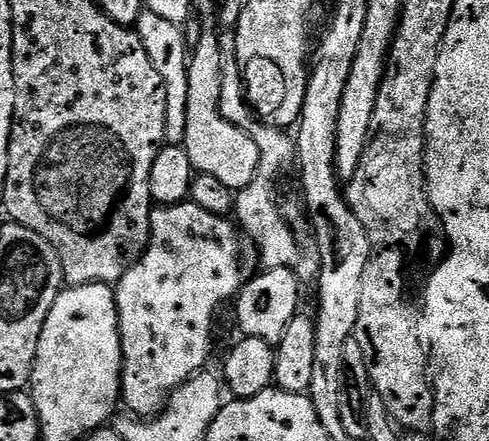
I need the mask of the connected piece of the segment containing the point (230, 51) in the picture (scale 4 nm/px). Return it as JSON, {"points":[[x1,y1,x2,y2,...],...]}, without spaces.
{"points":[[228,38,221,39,220,44,224,75,224,81,222,82,221,86,220,113,225,117,225,119,236,125,239,129,246,129,247,133,252,136,254,142,257,143,258,154,260,155,260,165,258,171,259,178,254,179,247,188,243,189,243,191,241,191,239,195,235,197,234,216,238,221,239,227,246,233,247,239,251,241,251,243,258,249,259,259,260,256,262,259,264,259,264,262,262,262,264,268,292,268,293,266,296,266,296,263,298,263,300,260,300,244,298,241,296,241,299,239,297,233,293,232,292,229,284,223,284,219,280,217,278,202,274,197,274,192,272,196,272,184,268,180,274,179,275,176,287,166,287,164,289,167,289,165,293,163,294,140,287,131,281,130,279,128,269,128,268,125,261,124,259,122,252,122,252,125,247,125,248,116,250,120,250,109,248,106,248,101,244,95,244,82,240,78,240,67,236,65,234,44,233,41,231,44,231,42,228,41]]}

